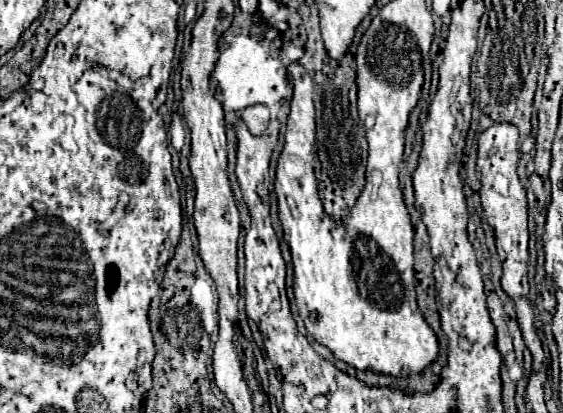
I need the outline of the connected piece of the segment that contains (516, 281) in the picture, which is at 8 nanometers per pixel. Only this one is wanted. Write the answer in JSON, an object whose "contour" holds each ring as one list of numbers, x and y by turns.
{"contour":[[496,124,482,132,478,140,478,168,482,172,482,190,480,200,490,228,496,234,496,248,502,260,502,290,508,296,514,296,514,302,528,300,528,210,526,210,526,192,520,186,516,168,518,168,518,130,512,124]]}

